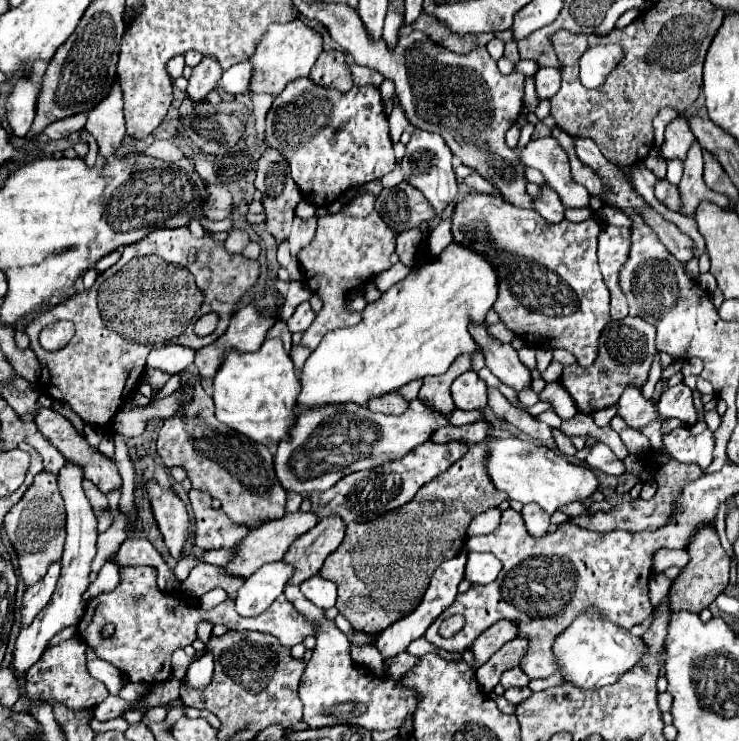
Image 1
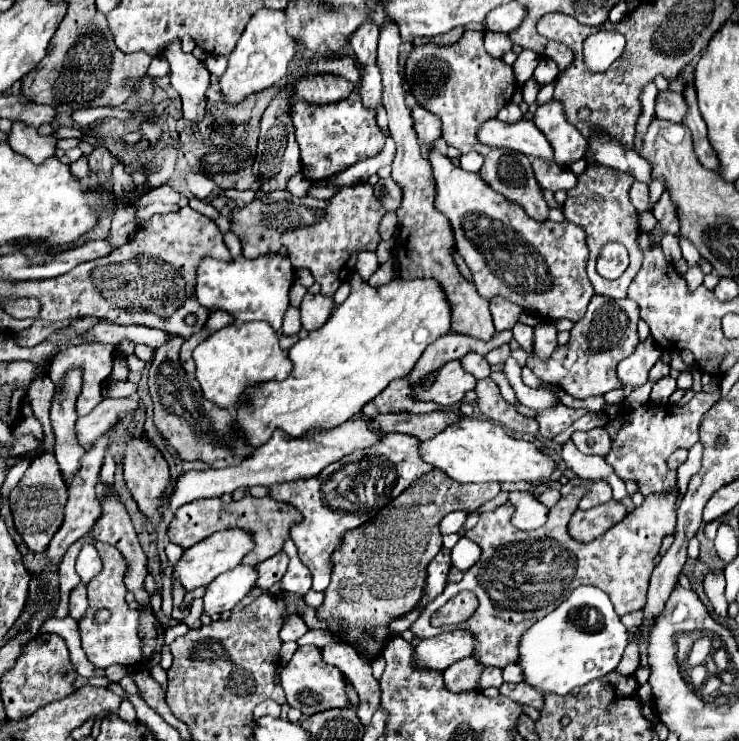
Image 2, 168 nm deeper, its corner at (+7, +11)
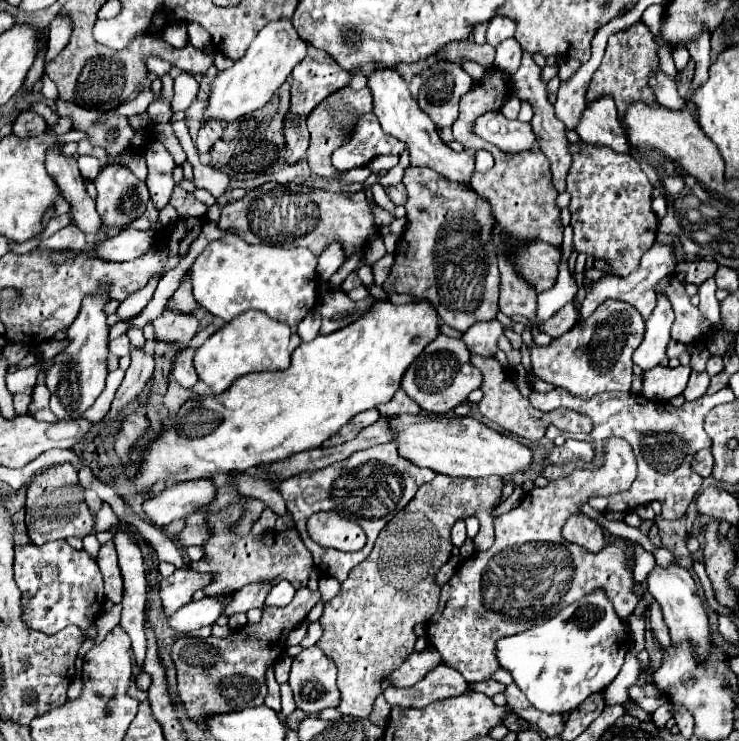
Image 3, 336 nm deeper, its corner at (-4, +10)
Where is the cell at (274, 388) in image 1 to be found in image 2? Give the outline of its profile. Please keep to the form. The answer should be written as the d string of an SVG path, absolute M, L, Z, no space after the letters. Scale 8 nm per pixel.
M264 322L230 324L218 330L194 350L194 362L196 380L200 382L204 398L224 410L238 410L242 394L248 394L248 390L256 388L256 384L260 386L270 380L280 382L286 380L292 372L288 354L278 346L278 334L270 324Z

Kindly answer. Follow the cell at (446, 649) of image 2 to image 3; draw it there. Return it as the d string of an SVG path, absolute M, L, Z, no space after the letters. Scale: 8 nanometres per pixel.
M427 645L423 651L415 651L409 657L403 659L403 663L393 669L391 673L387 673L381 679L381 693L389 687L411 687L417 681L421 681L431 669L435 669L441 663L439 651L431 645Z

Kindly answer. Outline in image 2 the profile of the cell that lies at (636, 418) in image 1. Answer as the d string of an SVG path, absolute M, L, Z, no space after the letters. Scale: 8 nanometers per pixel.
M652 338L640 342L636 352L618 364L618 380L622 382L622 386L640 388L642 384L646 384L648 372L658 362L660 354L662 348Z

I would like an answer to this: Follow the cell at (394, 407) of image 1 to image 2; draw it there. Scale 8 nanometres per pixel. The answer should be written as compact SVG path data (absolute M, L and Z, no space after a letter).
M394 380L384 392L380 392L380 396L376 396L376 400L370 400L362 408L366 416L378 416L384 412L400 412L400 410L416 412L416 414L430 414L430 412L442 410L442 406L438 406L436 402L418 400L408 380Z

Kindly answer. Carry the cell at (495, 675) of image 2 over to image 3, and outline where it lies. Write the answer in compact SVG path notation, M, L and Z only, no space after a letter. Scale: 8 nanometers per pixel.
M493 679L479 681L479 683L469 683L469 687L471 687L473 691L479 691L479 693L487 695L487 697L493 697L495 693L503 693L503 691L505 691L505 685L503 685L503 683L497 683L497 681L493 681Z

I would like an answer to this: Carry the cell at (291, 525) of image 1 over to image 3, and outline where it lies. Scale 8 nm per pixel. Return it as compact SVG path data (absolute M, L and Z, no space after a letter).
M177 569L171 577L165 577L159 581L159 597L165 615L169 617L175 613L175 609L187 605L197 589L203 589L211 577L201 575L193 569Z

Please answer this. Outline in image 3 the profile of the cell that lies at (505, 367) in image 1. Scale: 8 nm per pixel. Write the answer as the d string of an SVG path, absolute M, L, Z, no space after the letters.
M409 167L403 185L407 189L407 229L397 241L395 261L383 289L389 293L409 293L417 299L427 299L435 307L439 319L461 333L477 321L495 319L499 311L499 269L493 245L495 217L489 201L479 197L471 187L447 181L427 167Z

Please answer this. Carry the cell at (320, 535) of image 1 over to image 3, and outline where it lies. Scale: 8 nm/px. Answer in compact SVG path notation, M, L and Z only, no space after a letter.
M271 581L271 585L263 585L263 583L255 583L255 585L245 585L241 591L233 593L233 597L225 603L223 613L225 617L233 617L235 613L247 613L253 607L263 607L263 601L267 597L267 593L271 591L271 587L279 583L279 581Z

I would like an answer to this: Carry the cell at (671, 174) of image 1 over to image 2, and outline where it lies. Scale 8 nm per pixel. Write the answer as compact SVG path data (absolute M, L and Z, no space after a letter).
M662 179L652 180L649 184L650 190L650 207L654 208L656 202L658 202L662 192L664 191L664 182Z

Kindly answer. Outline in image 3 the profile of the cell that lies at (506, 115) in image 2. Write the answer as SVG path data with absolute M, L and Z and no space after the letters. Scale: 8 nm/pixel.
M511 95L511 99L505 99L505 105L503 105L499 111L501 111L507 119L517 119L519 107L521 107L521 101L519 101L515 95Z

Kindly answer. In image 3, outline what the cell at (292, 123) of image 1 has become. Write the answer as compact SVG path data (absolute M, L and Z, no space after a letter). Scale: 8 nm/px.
M369 113L369 117L359 119L351 141L333 153L333 165L347 171L367 165L377 155L401 155L403 151L401 141L383 133L377 117Z

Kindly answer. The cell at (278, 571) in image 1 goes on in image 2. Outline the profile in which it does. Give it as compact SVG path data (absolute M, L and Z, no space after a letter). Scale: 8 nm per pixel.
M240 564L230 572L218 576L204 594L204 612L218 614L224 610L232 610L248 592L256 586L258 570L256 566Z

